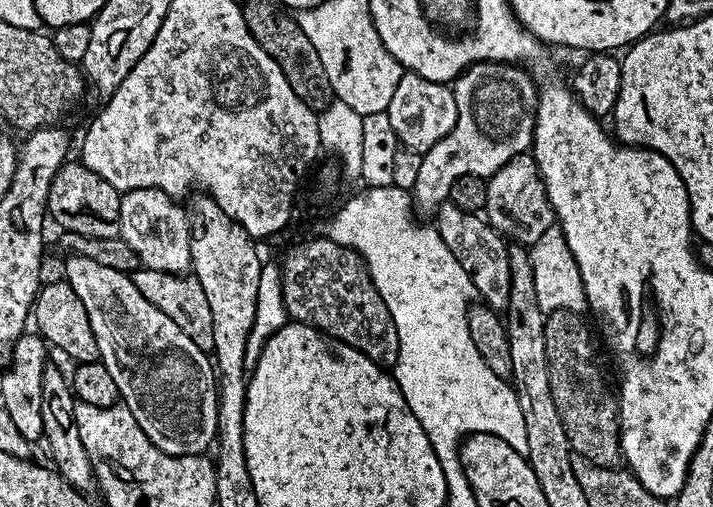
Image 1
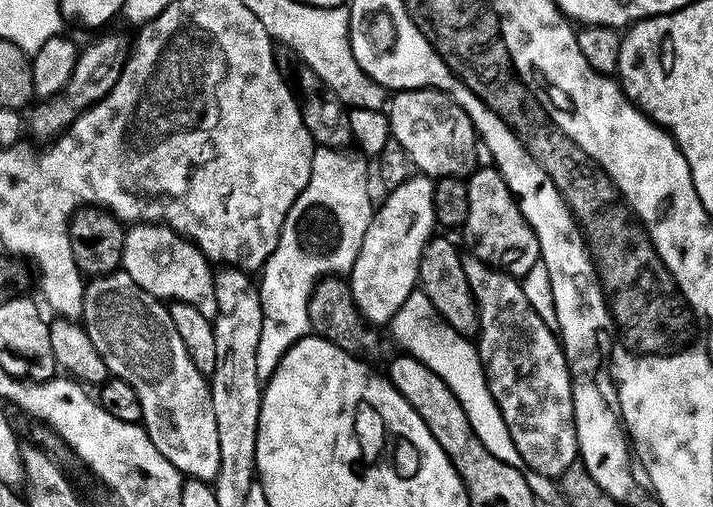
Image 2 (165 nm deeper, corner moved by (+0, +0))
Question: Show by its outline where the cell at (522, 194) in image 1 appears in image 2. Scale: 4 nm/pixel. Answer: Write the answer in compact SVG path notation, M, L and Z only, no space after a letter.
M477 167L467 177L470 194L470 210L462 226L467 251L486 262L491 268L499 268L512 276L521 278L540 260L540 247L536 232L526 222L519 203L506 186L499 168Z

